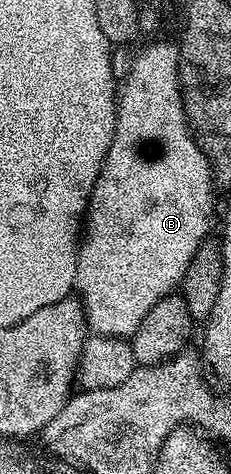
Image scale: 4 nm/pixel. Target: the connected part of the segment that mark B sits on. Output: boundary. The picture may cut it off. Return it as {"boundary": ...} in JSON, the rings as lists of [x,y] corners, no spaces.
{"boundary":[[[175,41],[156,42],[144,51],[137,53],[133,60],[128,78],[123,79],[118,90],[118,105],[116,108],[116,127],[114,140],[110,140],[110,148],[106,152],[106,160],[102,164],[102,172],[98,172],[98,180],[88,197],[88,209],[82,223],[82,237],[76,251],[76,285],[75,293],[84,304],[84,318],[88,322],[88,329],[93,335],[102,337],[116,337],[131,339],[132,334],[146,320],[150,308],[158,304],[158,300],[165,298],[179,287],[186,276],[186,268],[190,268],[190,260],[194,260],[194,252],[198,252],[200,245],[209,237],[212,230],[212,186],[214,179],[212,169],[198,144],[192,138],[192,131],[188,128],[188,117],[184,115],[184,105],[180,95],[180,47]]]}

